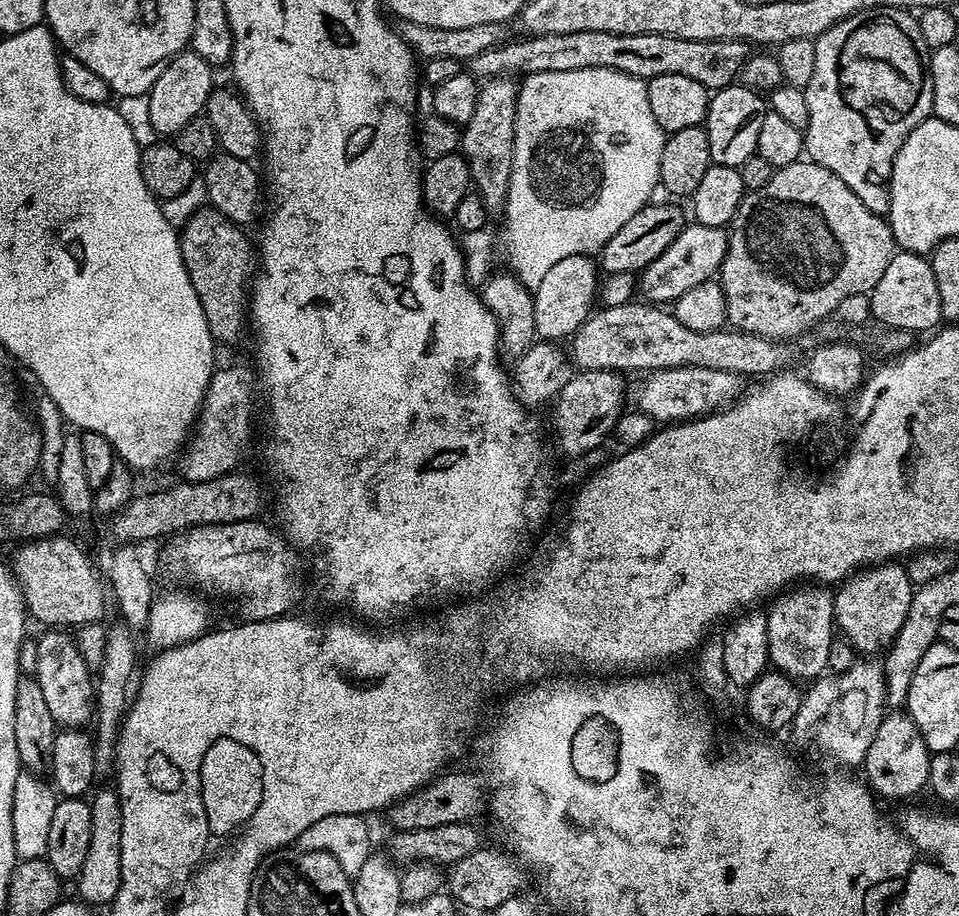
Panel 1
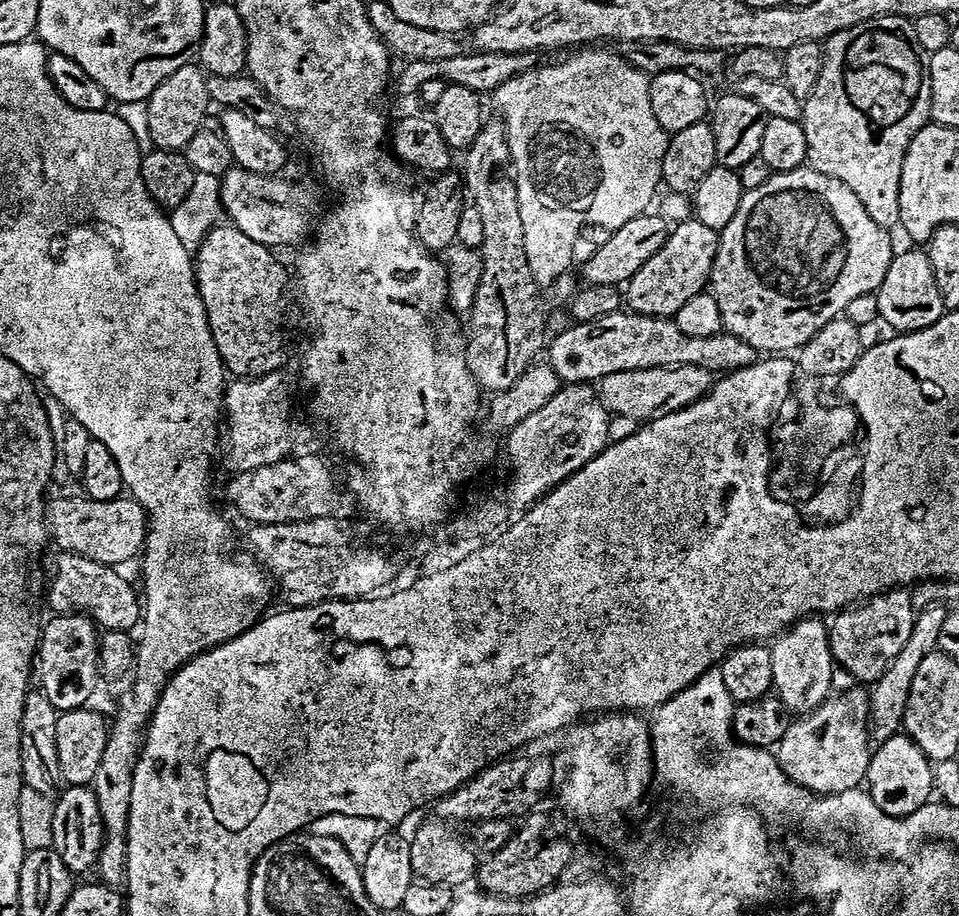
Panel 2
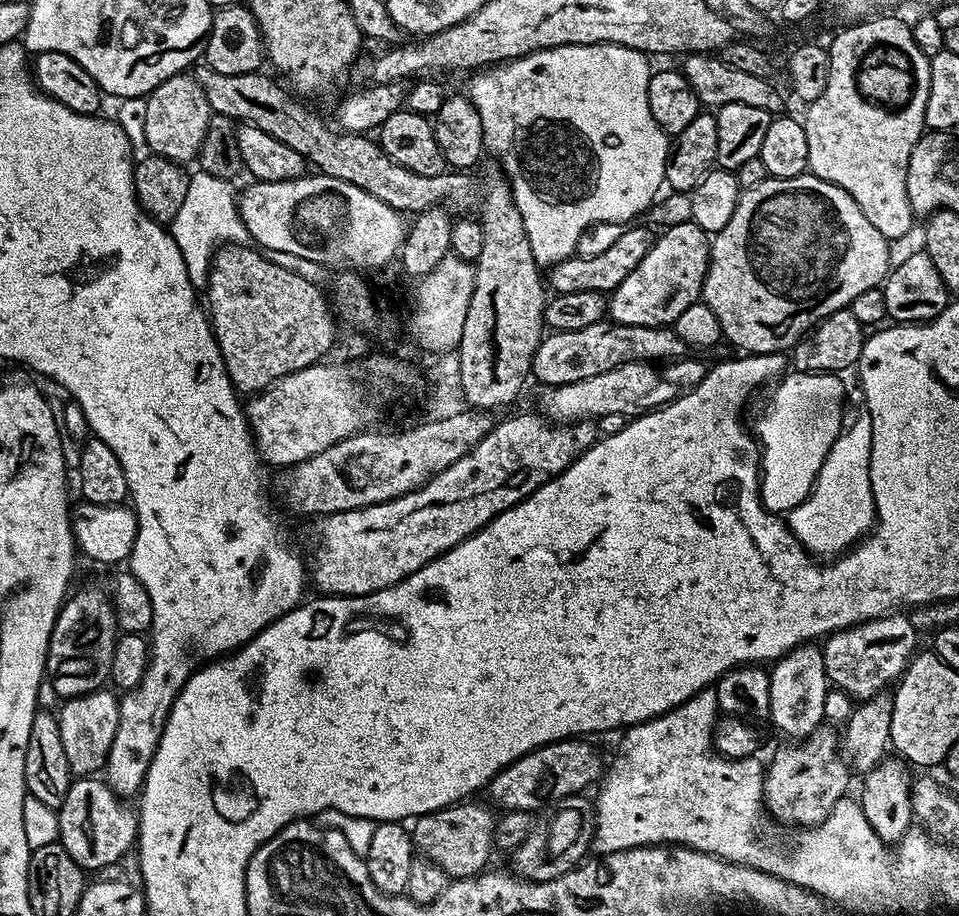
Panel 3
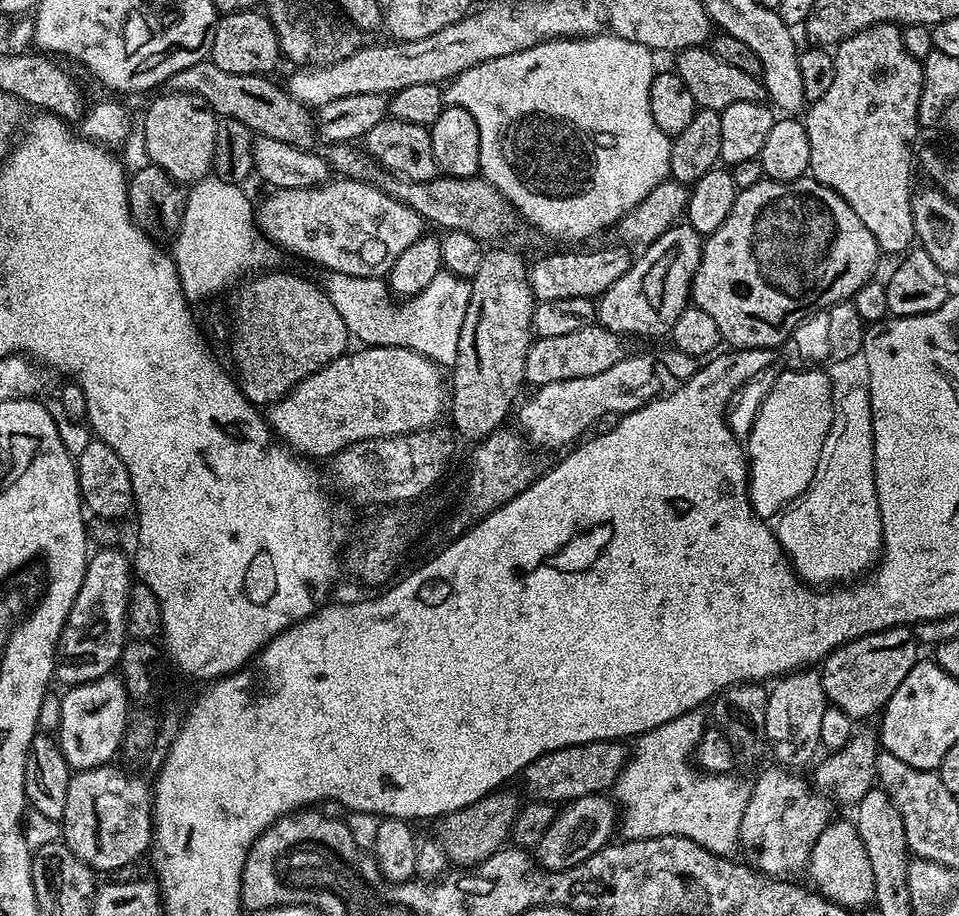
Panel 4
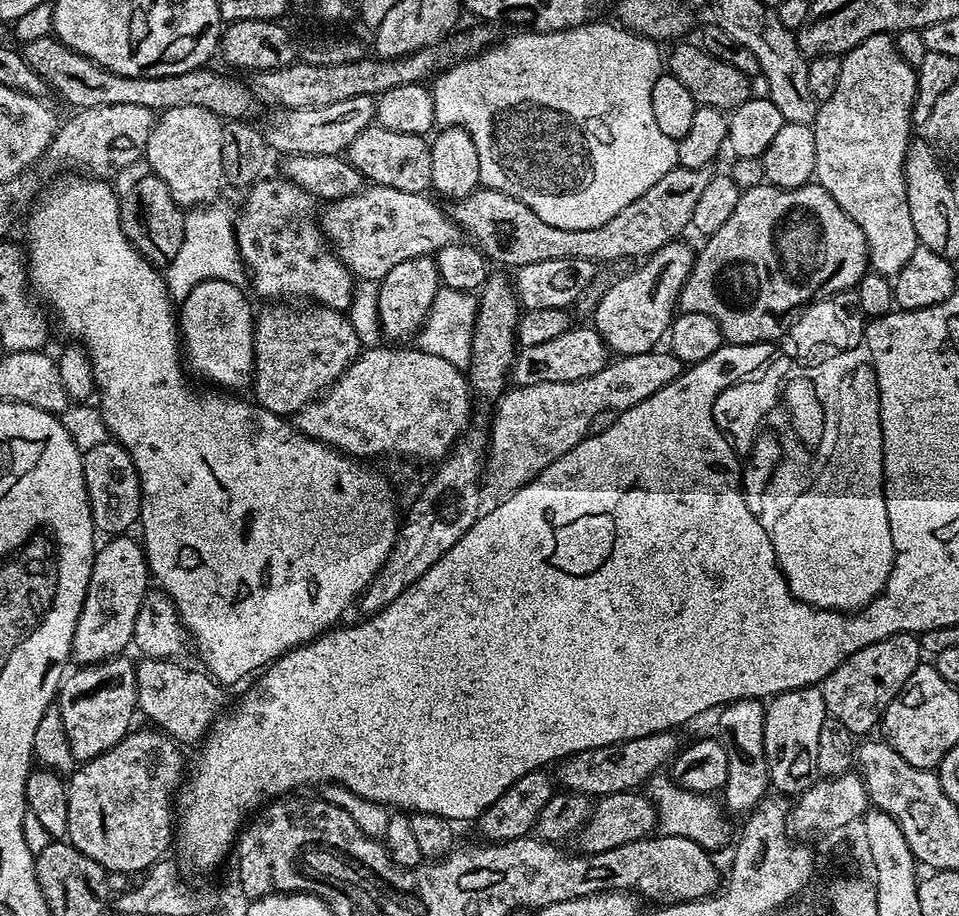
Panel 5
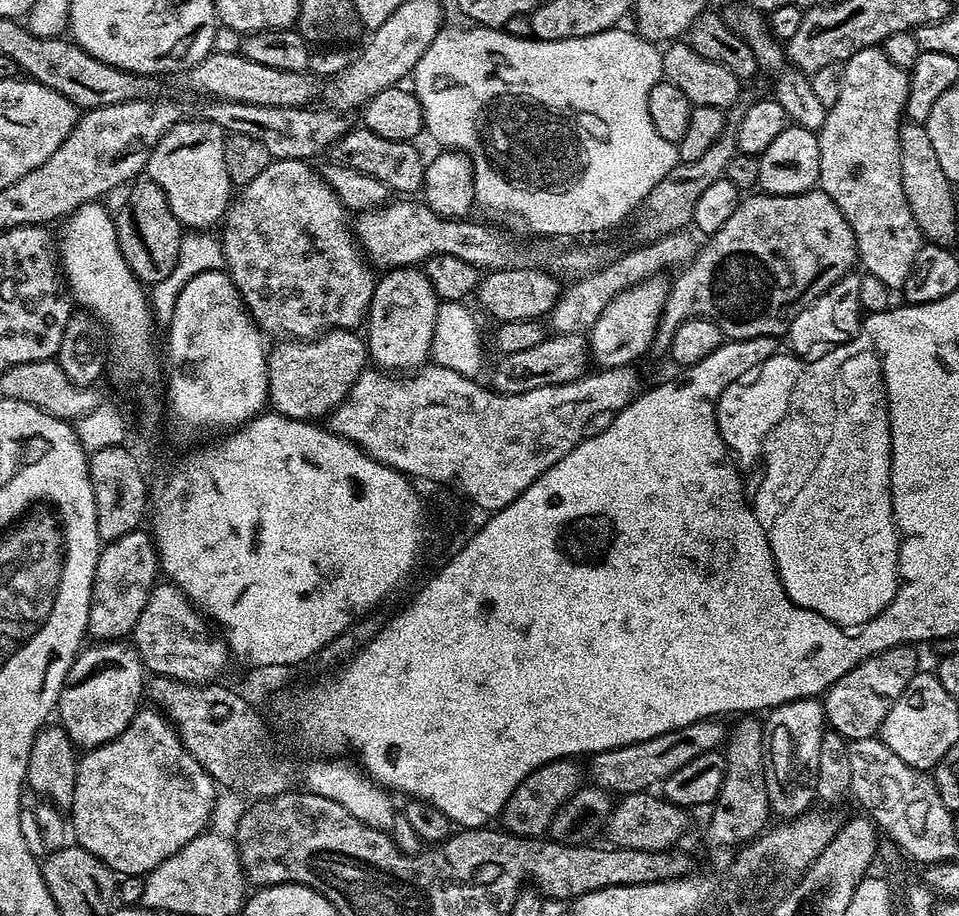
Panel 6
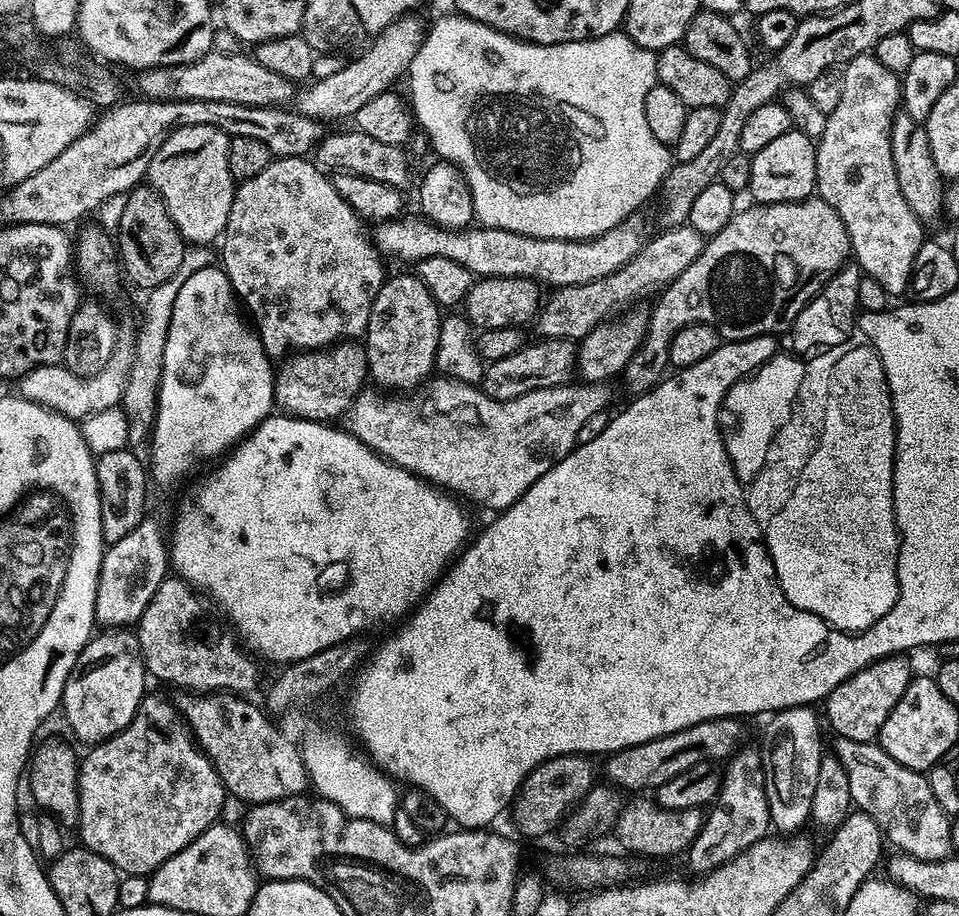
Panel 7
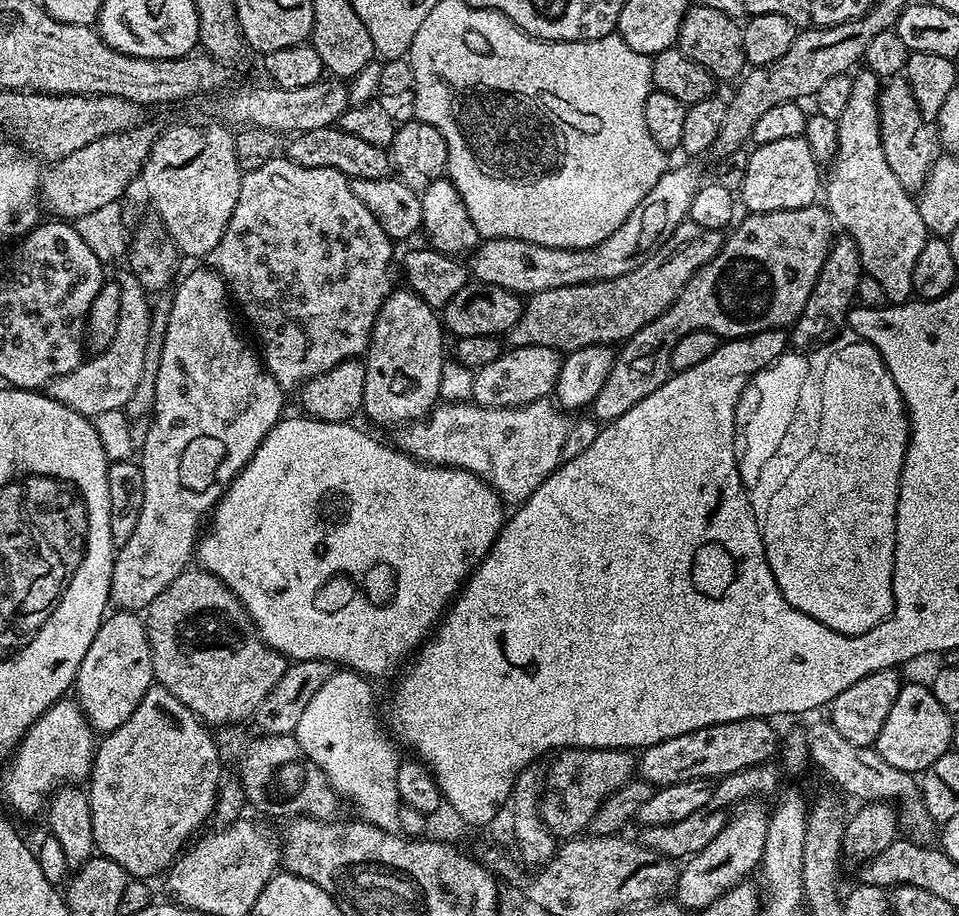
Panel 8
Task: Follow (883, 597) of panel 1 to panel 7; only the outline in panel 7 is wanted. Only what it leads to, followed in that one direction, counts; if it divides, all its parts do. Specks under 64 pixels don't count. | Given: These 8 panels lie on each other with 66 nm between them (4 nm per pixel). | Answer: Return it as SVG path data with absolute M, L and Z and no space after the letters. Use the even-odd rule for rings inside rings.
M901 654L887 656L846 678L842 686L838 686L828 695L828 724L833 728L835 735L842 739L852 739L854 742L871 744L879 737L882 722L898 706L898 698L906 690L906 686L914 678L914 671L908 665L909 657Z

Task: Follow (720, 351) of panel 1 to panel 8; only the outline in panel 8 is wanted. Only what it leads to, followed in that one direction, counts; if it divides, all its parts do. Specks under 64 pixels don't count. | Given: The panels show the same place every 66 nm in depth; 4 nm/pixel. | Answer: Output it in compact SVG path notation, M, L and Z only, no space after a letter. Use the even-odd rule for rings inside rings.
M550 346L509 347L494 362L475 369L471 399L487 408L517 408L553 395L561 353Z

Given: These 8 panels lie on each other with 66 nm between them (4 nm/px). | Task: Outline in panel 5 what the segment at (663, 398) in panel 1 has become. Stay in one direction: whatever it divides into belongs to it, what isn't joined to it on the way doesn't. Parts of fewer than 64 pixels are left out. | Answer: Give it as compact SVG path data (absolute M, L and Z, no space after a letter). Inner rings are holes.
M653 350L637 356L621 356L613 359L598 374L587 376L574 382L542 382L538 386L509 387L495 401L496 413L492 416L492 428L486 451L486 484L499 494L517 492L526 486L546 466L550 466L562 454L574 450L589 435L588 427L602 410L614 410L618 414L626 408L634 407L638 402L650 398L662 386L674 382L683 374L686 365L671 350Z

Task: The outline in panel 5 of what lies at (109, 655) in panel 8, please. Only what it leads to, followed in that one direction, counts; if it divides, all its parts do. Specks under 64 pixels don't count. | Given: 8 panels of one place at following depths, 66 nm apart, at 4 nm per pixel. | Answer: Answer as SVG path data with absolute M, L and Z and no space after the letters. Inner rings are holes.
M121 654L119 656L113 656L106 660L101 660L99 664L86 664L77 667L75 669L77 672L69 671L67 675L65 675L58 689L58 705L61 710L61 716L63 725L66 730L66 736L69 738L70 751L76 762L83 762L86 760L93 760L94 758L98 758L98 754L102 754L106 750L110 750L111 748L113 748L113 746L117 742L119 742L122 737L128 735L130 729L133 727L132 715L135 717L138 712L136 706L136 665L131 659L128 661L126 657L127 655Z

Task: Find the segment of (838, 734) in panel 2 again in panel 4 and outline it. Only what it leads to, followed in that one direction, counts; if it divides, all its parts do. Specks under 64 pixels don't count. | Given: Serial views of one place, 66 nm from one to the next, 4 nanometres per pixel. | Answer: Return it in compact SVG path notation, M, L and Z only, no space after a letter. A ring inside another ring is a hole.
M780 766L771 767L756 781L751 781L738 848L740 852L744 851L743 859L756 871L775 878L792 878L795 872L803 873L807 869L811 851L830 823L828 815L833 805L827 795L814 790L809 781L808 785L800 777L803 775L793 774Z

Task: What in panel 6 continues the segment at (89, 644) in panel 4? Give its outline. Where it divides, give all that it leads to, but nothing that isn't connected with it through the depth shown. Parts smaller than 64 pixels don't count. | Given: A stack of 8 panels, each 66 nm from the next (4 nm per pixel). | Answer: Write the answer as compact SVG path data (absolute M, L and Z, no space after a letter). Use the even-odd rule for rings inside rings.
M137 530L105 543L100 549L92 583L87 635L91 639L93 636L93 641L96 642L127 637L132 631L132 626L138 622L140 608L146 606L157 583L158 557L153 537L149 533L147 536L144 530Z

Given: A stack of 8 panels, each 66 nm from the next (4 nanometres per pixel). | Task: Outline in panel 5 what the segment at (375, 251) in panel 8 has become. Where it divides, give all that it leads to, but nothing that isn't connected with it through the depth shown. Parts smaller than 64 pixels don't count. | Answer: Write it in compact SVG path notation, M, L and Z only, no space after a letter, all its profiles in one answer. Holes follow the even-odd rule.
M261 178L247 189L248 197L235 217L235 232L237 249L247 271L247 279L252 282L252 288L261 296L264 302L280 302L276 300L312 300L313 305L333 310L348 310L352 307L354 277L348 267L341 262L332 251L329 243L320 231L314 217L318 208L314 197L306 190L294 186L294 182L277 178L268 180Z

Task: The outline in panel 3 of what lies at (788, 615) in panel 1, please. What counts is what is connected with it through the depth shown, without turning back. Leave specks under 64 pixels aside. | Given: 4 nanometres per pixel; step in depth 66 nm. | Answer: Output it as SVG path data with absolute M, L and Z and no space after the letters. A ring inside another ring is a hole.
M815 643L800 644L771 665L770 706L768 716L784 738L803 738L821 727L825 719L824 703L830 691L824 653Z

